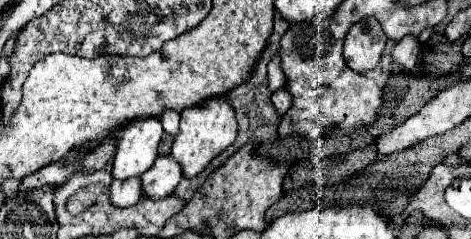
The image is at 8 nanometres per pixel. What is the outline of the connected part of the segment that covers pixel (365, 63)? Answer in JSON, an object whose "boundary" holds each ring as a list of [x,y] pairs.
{"boundary":[[[365,18],[363,22],[355,24],[347,34],[343,56],[347,66],[353,72],[367,72],[373,70],[385,50],[387,36],[375,18]]]}

